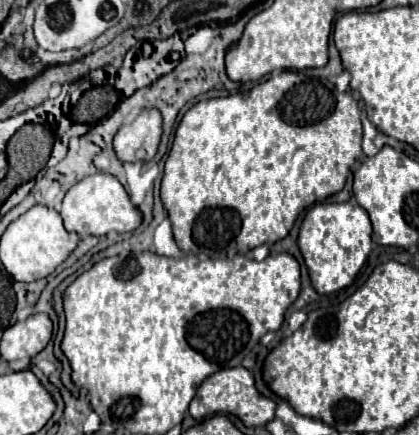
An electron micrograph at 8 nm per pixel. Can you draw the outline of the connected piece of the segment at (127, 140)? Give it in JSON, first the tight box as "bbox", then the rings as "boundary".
{"bbox":[113,108,163,162],"boundary":[[[157,108],[143,110],[131,124],[119,128],[113,146],[121,162],[149,162],[157,154],[163,118]]]}

